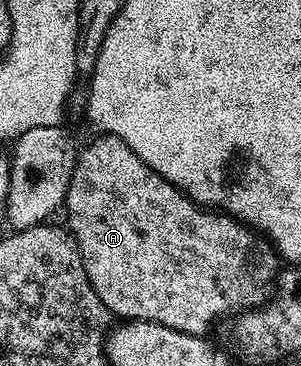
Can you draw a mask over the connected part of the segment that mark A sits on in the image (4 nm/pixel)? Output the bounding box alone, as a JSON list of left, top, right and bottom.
[63,135,279,337]

